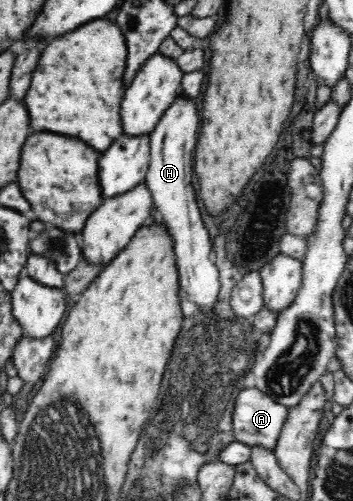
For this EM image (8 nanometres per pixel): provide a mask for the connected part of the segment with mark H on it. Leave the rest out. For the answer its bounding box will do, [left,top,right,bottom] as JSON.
[145,96,220,312]

